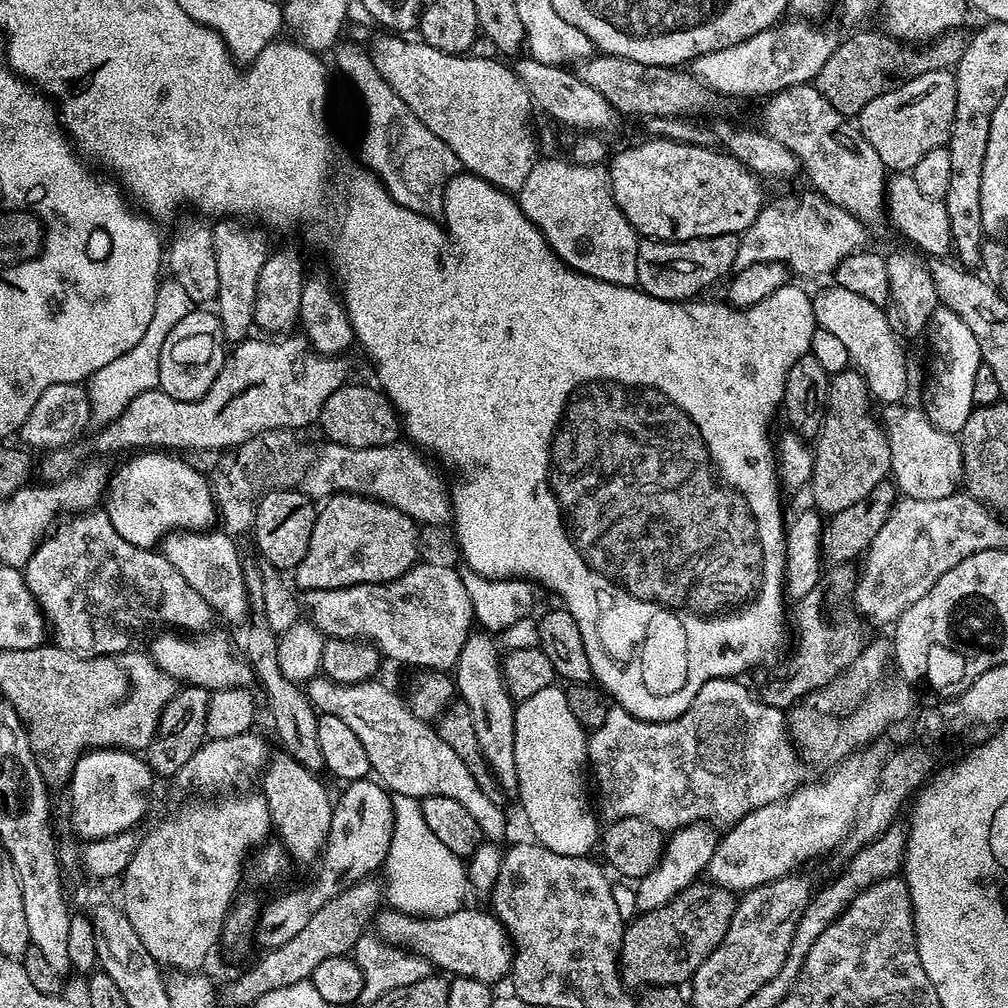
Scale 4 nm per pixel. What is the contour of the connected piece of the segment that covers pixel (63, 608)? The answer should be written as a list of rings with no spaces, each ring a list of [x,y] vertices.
[[[89,510],[69,515],[65,520],[68,521],[65,524],[63,522],[57,523],[52,531],[32,549],[28,557],[28,563],[22,569],[26,586],[32,597],[36,599],[36,604],[40,607],[41,612],[44,613],[44,619],[50,629],[51,639],[56,647],[66,650],[78,658],[113,656],[119,652],[129,651],[135,645],[132,643],[135,642],[136,636],[150,631],[151,628],[160,628],[156,630],[183,630],[185,633],[195,634],[205,631],[211,625],[208,623],[214,619],[214,613],[206,602],[206,598],[202,598],[202,594],[198,594],[198,590],[194,590],[194,586],[190,586],[190,582],[186,582],[186,578],[182,578],[182,574],[178,574],[178,570],[174,570],[174,566],[170,566],[170,562],[159,551],[151,548],[139,548],[130,542],[126,542],[126,538],[119,536],[114,530],[114,522],[110,522],[107,511]]]

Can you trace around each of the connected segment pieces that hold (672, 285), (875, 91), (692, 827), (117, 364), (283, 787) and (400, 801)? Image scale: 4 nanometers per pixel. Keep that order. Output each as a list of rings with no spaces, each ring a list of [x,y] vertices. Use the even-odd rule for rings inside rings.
[[[737,233],[718,234],[717,236],[703,236],[701,240],[653,240],[641,239],[638,246],[638,274],[636,284],[643,291],[649,292],[659,300],[674,300],[688,302],[699,297],[715,280],[727,277],[734,269],[734,258],[738,258],[740,238]]]
[[[864,30],[853,31],[856,32],[853,36],[847,37],[845,35],[841,39],[840,45],[834,50],[834,54],[830,54],[830,58],[826,58],[822,70],[818,70],[814,81],[817,90],[822,94],[822,98],[826,98],[826,102],[830,102],[830,106],[834,106],[834,110],[838,110],[846,118],[859,117],[860,111],[866,106],[866,102],[874,102],[874,98],[878,98],[878,94],[886,94],[898,86],[902,86],[905,80],[913,80],[927,72],[943,72],[955,69],[956,63],[962,58],[962,54],[966,50],[969,39],[960,30],[944,32],[941,36],[921,43],[919,45],[920,52],[915,52],[912,49],[915,47],[911,43],[901,43],[883,30],[877,30],[877,32],[860,31]]]
[[[698,823],[690,824],[685,828],[677,828],[667,837],[664,854],[654,866],[654,870],[650,870],[650,874],[646,874],[635,885],[636,904],[640,912],[649,912],[662,907],[664,904],[669,904],[671,900],[687,893],[689,891],[687,888],[699,876],[705,875],[710,858],[718,843],[717,833],[712,832],[715,831],[711,825]]]
[[[174,278],[161,279],[154,302],[154,318],[150,318],[150,326],[146,326],[146,334],[142,334],[142,342],[138,342],[138,346],[122,354],[122,358],[114,358],[110,366],[102,366],[102,370],[89,376],[86,381],[93,425],[103,426],[114,422],[118,414],[128,409],[128,404],[135,398],[137,392],[149,392],[150,389],[159,385],[158,362],[162,354],[162,342],[166,342],[166,334],[170,334],[170,330],[174,330],[174,326],[178,326],[178,322],[182,322],[182,318],[186,318],[186,314],[193,311],[194,303],[181,283]],[[132,367],[140,368],[140,373],[132,372],[128,376],[128,368]],[[128,380],[136,386],[128,388]]]
[[[283,750],[273,751],[268,756],[262,769],[263,776],[262,795],[266,798],[266,806],[270,810],[275,835],[280,835],[279,843],[289,861],[293,865],[315,865],[327,840],[334,805],[333,797],[328,797],[327,786],[319,780],[321,777],[317,773],[294,762],[294,758],[290,758],[290,754]]]
[[[393,795],[393,837],[390,838],[389,852],[385,856],[382,867],[382,892],[387,903],[397,912],[408,912],[411,916],[445,916],[465,907],[464,895],[470,892],[466,864],[461,857],[454,855],[426,826],[426,818],[422,818],[420,800],[415,796]]]

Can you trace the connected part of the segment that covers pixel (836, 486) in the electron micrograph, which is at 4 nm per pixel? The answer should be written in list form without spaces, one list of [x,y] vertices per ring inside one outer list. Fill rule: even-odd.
[[[859,371],[838,372],[831,377],[824,425],[814,440],[810,481],[812,500],[817,504],[813,505],[821,513],[841,512],[854,502],[862,502],[892,471],[888,437],[881,421],[872,417],[872,405],[868,384]]]

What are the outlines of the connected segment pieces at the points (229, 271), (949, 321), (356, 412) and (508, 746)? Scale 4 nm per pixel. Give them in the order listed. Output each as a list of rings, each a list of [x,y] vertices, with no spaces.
[[[220,220],[212,228],[219,282],[216,313],[222,322],[225,341],[230,344],[247,339],[251,333],[249,330],[253,329],[254,295],[257,294],[258,278],[268,253],[268,246],[263,238],[240,224],[243,223],[236,220]]]
[[[938,310],[932,316],[932,322],[926,329],[932,335],[932,348],[946,363],[932,376],[932,386],[928,390],[924,409],[932,424],[944,432],[957,435],[966,424],[966,419],[975,407],[973,402],[974,374],[982,363],[978,338],[974,338],[970,326],[962,322],[958,314],[947,310]]]
[[[349,382],[334,390],[323,403],[317,420],[318,428],[327,435],[331,443],[351,448],[369,448],[370,446],[395,443],[402,432],[400,418],[396,408],[377,387],[364,386]]]
[[[474,630],[466,638],[454,669],[454,688],[459,699],[470,710],[470,722],[474,722],[474,734],[478,734],[478,746],[490,766],[497,784],[505,793],[515,793],[520,787],[518,770],[514,762],[514,718],[516,704],[504,687],[502,656],[496,653],[497,641],[484,630]]]

